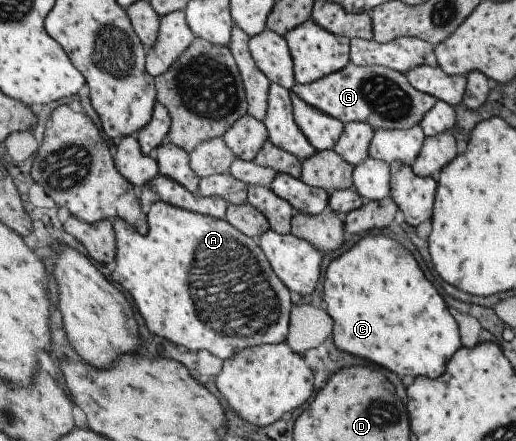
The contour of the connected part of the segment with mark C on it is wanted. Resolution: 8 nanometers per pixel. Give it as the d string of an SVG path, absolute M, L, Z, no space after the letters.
M379 233L361 238L325 271L323 307L333 318L335 345L401 377L439 377L459 347L459 329L413 253Z

